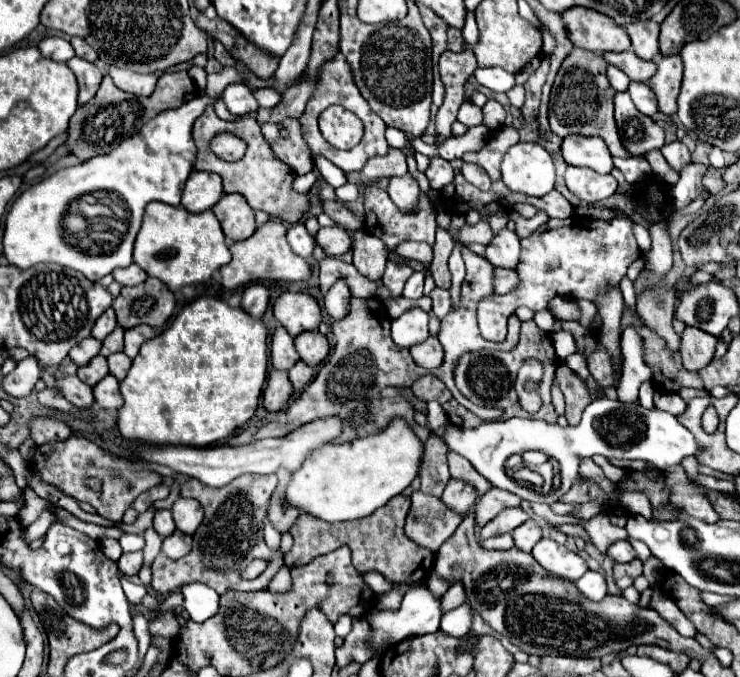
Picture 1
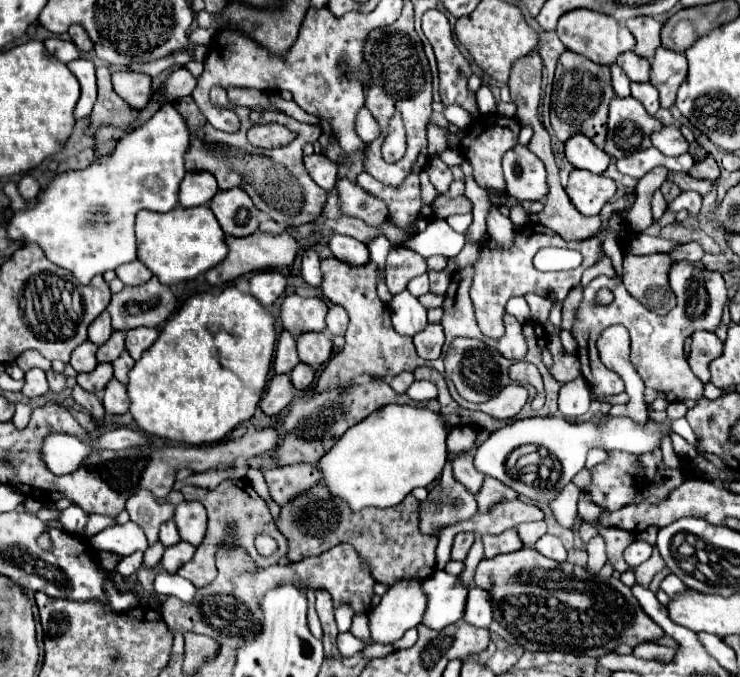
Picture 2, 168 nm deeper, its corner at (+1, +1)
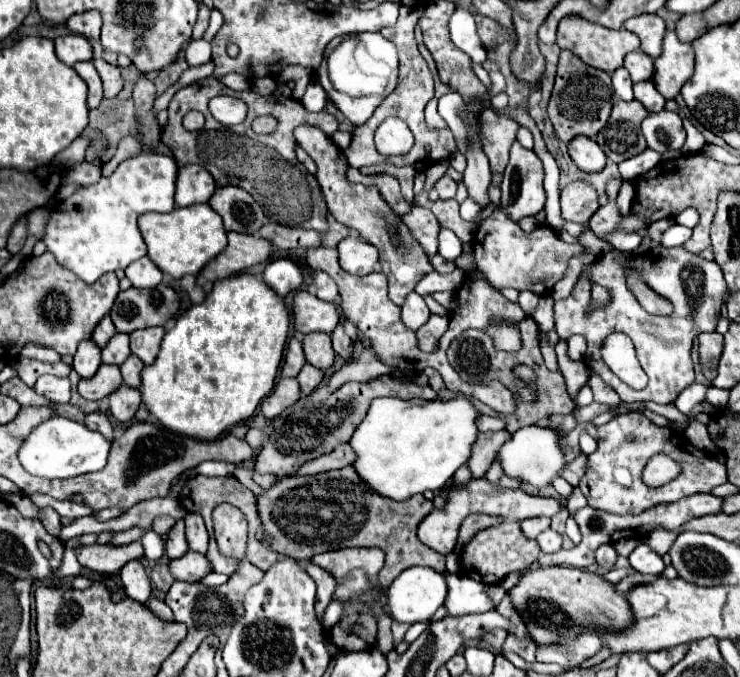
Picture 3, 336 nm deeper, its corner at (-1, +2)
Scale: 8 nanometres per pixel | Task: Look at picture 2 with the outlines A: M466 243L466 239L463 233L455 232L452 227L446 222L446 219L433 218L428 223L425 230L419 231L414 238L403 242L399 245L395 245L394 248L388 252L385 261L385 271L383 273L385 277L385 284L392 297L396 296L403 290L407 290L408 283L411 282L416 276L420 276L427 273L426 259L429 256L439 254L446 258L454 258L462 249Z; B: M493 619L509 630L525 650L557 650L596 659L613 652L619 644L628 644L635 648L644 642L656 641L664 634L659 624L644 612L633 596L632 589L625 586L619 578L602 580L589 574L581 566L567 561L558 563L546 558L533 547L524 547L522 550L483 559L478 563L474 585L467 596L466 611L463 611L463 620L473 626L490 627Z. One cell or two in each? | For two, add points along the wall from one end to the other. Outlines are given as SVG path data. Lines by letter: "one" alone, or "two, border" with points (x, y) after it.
A: two, border (399, 245), (410, 247), (425, 259)
B: two, border (474, 585), (486, 589), (490, 593), (493, 618)

